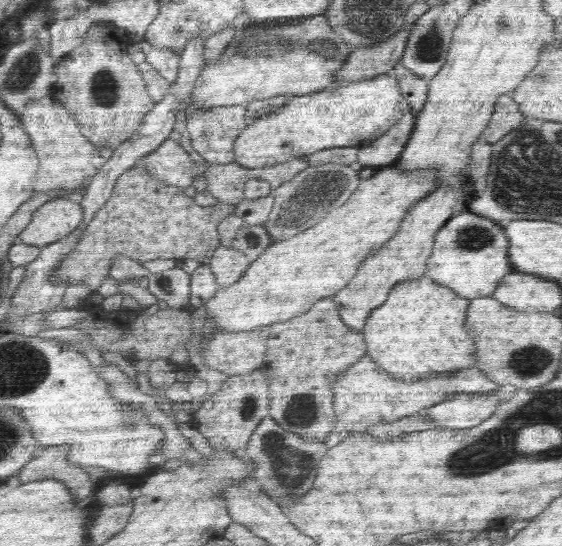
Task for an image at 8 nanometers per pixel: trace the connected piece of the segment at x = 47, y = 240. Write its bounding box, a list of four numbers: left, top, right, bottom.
[18,198,83,248]

